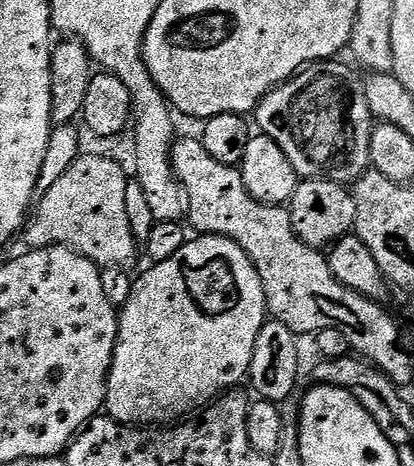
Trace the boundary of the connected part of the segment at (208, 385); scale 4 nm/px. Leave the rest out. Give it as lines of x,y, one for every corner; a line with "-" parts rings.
216,233
192,236
173,255
173,259
154,262
144,271
140,277
134,278
131,294
126,302
121,305
119,313
119,334
115,344
115,354
111,360
111,370
107,376
107,399
105,409
114,421
123,425
137,425
140,427
163,427
168,423
178,422
188,415
194,414
205,405
211,404
216,397
234,390
239,380
246,378
251,371
251,360
253,359
253,347
257,343
257,335
261,327
268,320
267,300
261,283
261,275
257,267
249,259
249,255
240,245
233,243
233,239
219,237

